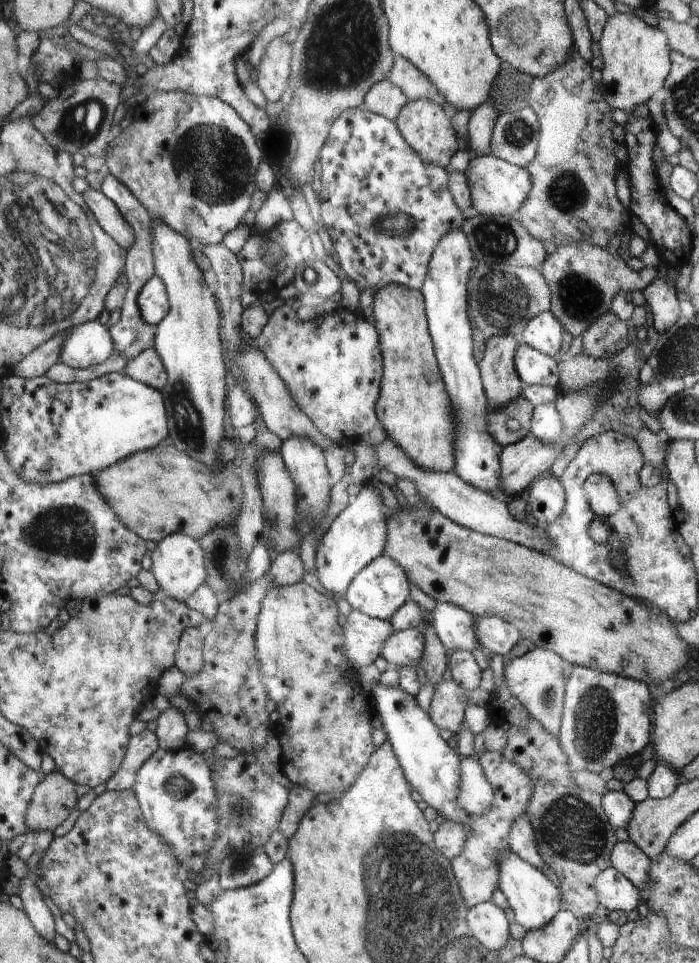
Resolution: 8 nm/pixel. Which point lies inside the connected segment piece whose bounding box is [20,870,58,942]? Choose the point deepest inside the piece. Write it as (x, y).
(41, 915)

